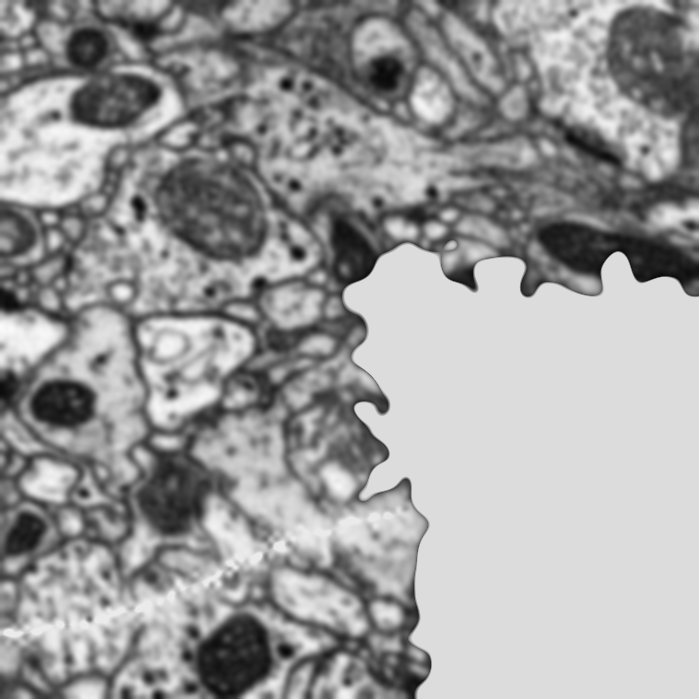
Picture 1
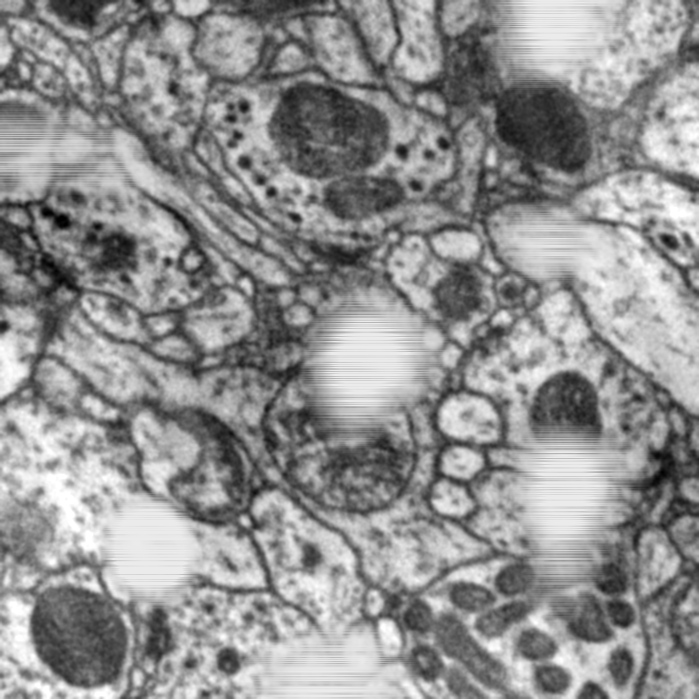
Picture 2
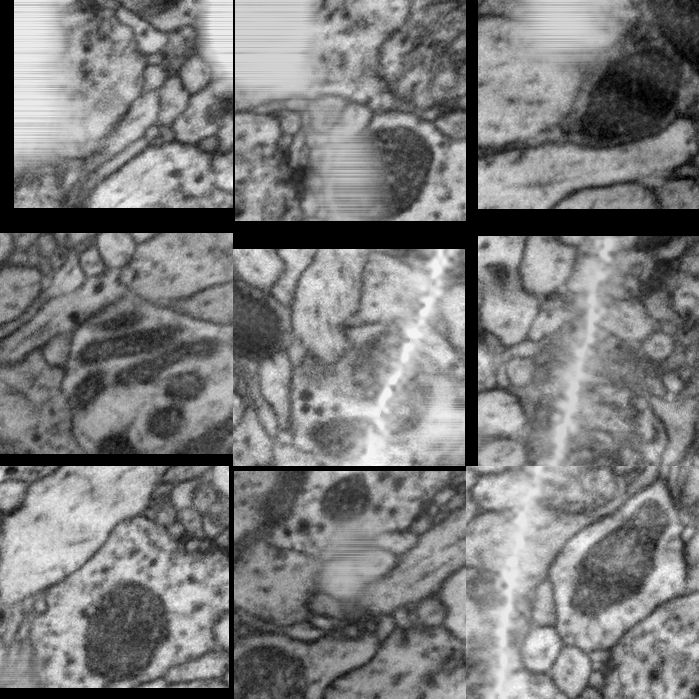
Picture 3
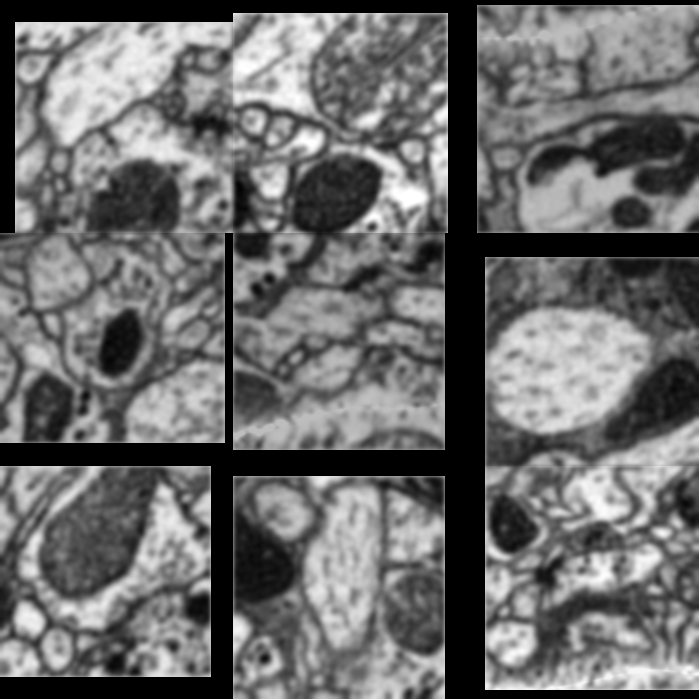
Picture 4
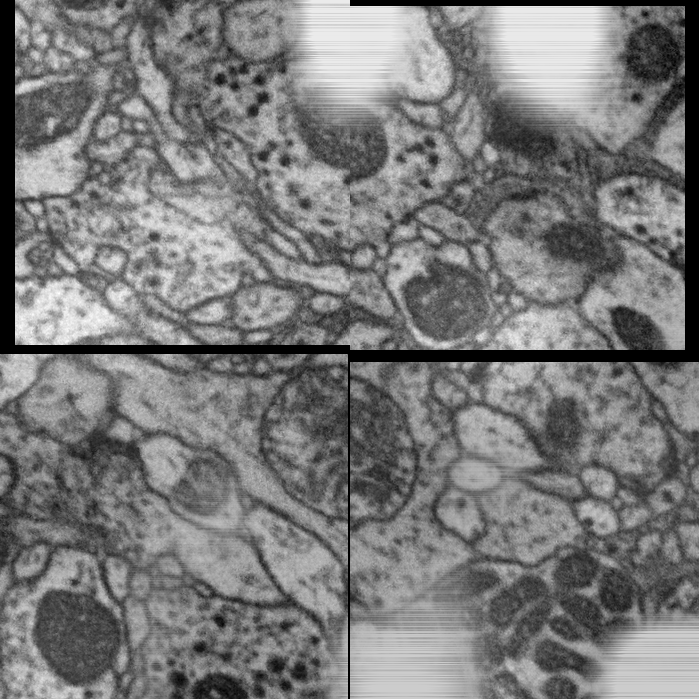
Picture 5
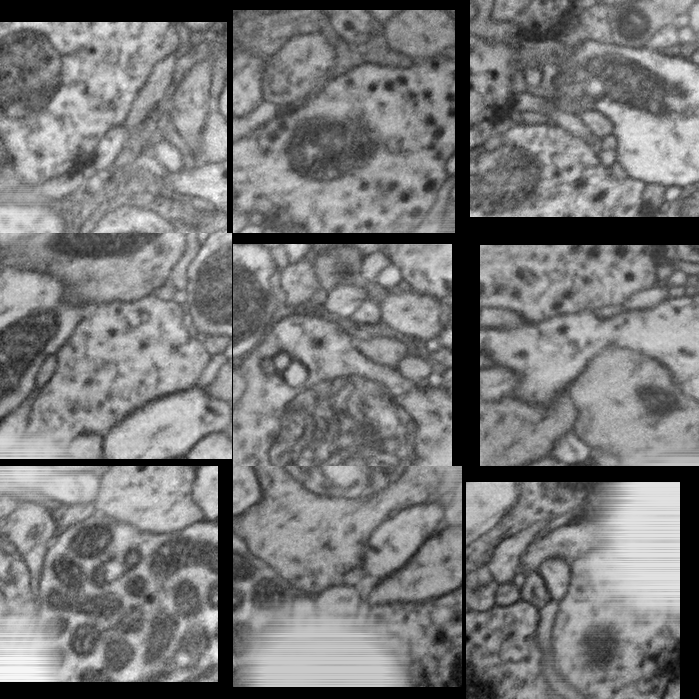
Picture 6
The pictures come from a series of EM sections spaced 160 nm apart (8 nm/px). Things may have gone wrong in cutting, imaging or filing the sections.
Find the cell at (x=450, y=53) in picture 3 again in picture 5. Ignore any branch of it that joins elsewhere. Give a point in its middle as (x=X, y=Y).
(x=102, y=484)

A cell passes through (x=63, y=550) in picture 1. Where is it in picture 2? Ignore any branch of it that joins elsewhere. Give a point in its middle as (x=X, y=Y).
(x=57, y=655)

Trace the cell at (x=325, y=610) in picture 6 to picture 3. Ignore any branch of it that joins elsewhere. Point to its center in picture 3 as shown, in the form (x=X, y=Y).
(x=571, y=674)

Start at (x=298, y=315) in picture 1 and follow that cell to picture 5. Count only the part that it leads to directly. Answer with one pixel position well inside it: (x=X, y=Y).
(x=258, y=308)

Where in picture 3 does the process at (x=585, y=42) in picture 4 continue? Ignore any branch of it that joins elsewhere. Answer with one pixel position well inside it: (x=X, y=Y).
(x=116, y=247)

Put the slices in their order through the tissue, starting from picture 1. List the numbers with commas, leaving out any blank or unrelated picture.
1, 6, 5, 2, 3, 4

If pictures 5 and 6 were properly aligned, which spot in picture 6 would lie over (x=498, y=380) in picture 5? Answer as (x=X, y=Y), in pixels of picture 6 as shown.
(x=197, y=361)

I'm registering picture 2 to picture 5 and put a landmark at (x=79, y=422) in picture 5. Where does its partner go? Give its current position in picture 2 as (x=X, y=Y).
(x=81, y=418)

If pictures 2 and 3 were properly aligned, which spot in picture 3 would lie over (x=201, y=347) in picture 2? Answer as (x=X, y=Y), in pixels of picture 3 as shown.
(x=262, y=595)

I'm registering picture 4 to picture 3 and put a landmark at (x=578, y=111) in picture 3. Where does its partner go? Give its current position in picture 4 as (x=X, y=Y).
(x=614, y=404)

